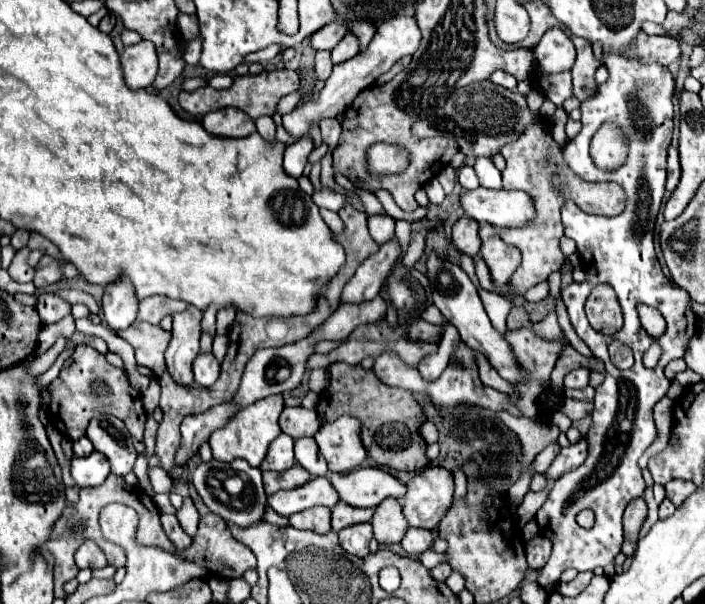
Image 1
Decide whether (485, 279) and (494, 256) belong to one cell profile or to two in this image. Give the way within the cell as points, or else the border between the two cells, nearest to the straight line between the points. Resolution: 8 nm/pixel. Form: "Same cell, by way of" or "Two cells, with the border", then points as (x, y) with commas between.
Two cells, with the border (480, 254), (489, 266), (494, 284), (498, 286)

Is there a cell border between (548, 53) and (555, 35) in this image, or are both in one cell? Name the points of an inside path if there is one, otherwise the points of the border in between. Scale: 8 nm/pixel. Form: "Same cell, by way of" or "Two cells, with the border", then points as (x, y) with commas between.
Same cell, by way of (548, 42)

